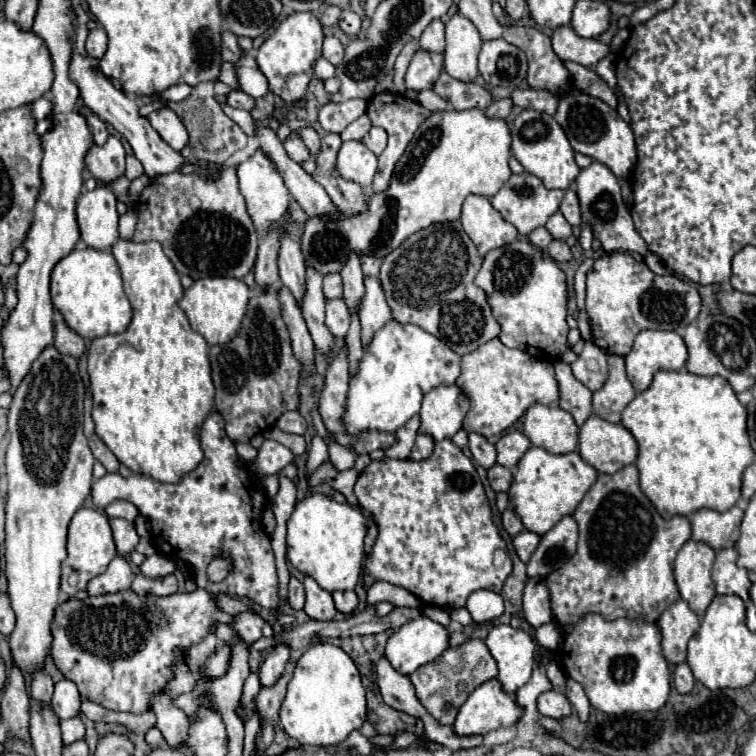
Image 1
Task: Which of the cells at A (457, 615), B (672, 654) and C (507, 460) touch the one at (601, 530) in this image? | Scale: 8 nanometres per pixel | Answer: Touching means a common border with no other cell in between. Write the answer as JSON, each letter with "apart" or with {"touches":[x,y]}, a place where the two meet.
{"A":"apart","B":{"touches":[667,607]},"C":"apart"}

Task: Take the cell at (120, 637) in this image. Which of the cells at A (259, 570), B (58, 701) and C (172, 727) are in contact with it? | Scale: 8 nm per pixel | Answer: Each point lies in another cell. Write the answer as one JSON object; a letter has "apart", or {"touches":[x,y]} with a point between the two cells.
{"A":{"touches":[205,589]},"B":{"touches":[75,685]},"C":{"touches":[151,696]}}

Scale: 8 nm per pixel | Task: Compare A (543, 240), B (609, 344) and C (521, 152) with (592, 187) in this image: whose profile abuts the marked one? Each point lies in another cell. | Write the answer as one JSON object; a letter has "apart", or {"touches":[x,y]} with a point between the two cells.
{"A":"apart","B":{"touches":[622,251]},"C":{"touches":[576,177]}}

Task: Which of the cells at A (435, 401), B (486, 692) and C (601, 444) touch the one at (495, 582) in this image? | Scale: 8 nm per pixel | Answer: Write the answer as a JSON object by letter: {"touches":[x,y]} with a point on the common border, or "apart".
{"A":{"touches":[443,439]},"B":"apart","C":"apart"}

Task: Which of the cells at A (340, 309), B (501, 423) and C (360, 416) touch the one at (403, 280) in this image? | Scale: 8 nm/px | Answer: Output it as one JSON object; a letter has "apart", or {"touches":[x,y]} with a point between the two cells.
{"A":"apart","B":{"touches":[479,346]},"C":{"touches":[429,333]}}

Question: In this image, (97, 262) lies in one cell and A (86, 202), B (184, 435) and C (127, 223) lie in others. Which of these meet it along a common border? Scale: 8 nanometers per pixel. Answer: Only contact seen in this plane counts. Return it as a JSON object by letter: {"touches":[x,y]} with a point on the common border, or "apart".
{"A":{"touches":[98,249]},"B":{"touches":[125,295]},"C":"apart"}

